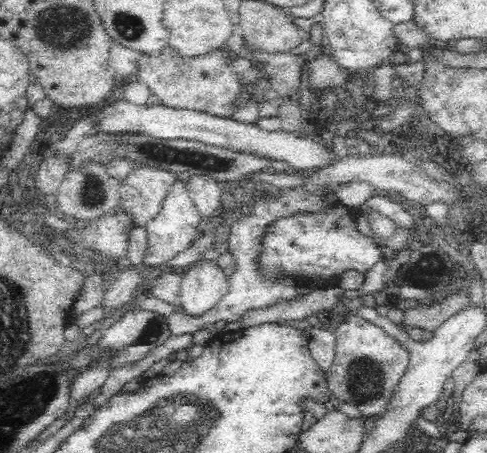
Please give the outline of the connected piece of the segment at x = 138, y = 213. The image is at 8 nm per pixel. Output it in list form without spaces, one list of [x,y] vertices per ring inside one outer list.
[[[142,167],[121,182],[116,206],[131,219],[133,226],[147,225],[160,212],[163,201],[178,176],[165,170]]]

